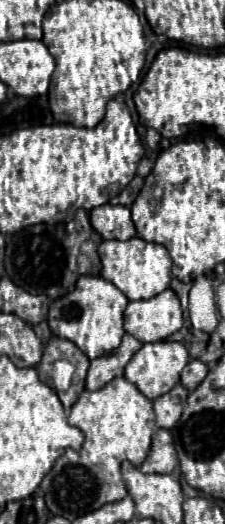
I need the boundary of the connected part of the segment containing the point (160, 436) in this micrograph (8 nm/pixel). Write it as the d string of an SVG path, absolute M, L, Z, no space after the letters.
M157 430L151 442L151 452L141 464L141 470L147 474L171 474L177 468L177 452L169 430Z

